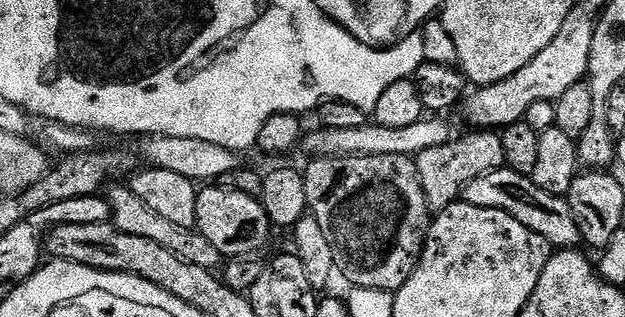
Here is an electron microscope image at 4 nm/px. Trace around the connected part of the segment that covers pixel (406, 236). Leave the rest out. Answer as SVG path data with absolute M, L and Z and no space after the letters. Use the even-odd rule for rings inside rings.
M319 155L309 162L304 167L308 211L328 236L337 274L343 275L350 287L399 291L418 264L432 222L432 212L420 185L417 162L409 155Z

